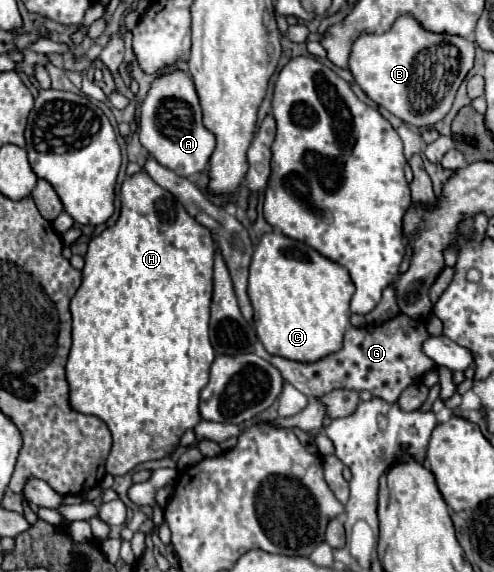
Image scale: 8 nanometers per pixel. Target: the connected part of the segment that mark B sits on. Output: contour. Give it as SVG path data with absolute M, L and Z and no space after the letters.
M410 16L398 18L386 34L362 34L354 42L350 54L350 72L356 84L366 92L366 96L378 106L386 108L390 114L398 116L404 124L416 128L432 128L450 112L454 94L462 84L462 80L466 78L472 64L474 64L474 44L470 40L450 34L432 34L424 30Z

